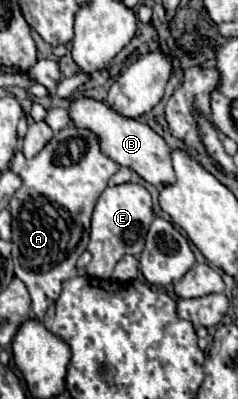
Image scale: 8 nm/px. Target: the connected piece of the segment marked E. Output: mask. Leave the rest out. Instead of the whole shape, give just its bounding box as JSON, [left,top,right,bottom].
[85,183,155,279]

